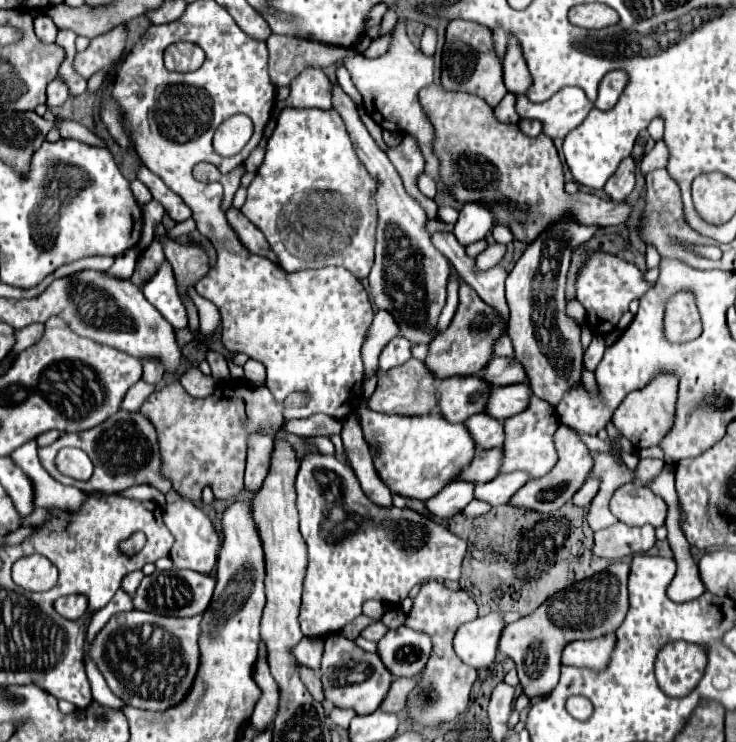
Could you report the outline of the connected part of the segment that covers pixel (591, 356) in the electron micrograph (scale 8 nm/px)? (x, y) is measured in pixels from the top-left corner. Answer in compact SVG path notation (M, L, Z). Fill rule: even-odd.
M594 336L592 344L590 344L590 346L588 346L588 350L586 350L586 368L588 368L588 370L592 370L592 372L596 370L598 362L602 360L604 350L606 350L606 346L604 346L604 338Z

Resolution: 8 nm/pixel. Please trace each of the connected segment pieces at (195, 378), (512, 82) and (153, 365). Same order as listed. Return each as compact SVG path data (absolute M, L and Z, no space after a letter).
M188 368L182 372L182 378L178 378L180 384L184 386L184 390L194 396L194 398L204 398L210 396L214 392L214 378L202 374L198 368Z
M510 37L507 46L506 58L502 62L502 80L504 86L510 92L518 92L518 94L526 94L530 82L530 72L528 66L522 58L522 49L516 38Z
M142 362L142 366L144 366L142 380L150 382L150 384L160 384L166 368L164 366L158 366L158 362Z

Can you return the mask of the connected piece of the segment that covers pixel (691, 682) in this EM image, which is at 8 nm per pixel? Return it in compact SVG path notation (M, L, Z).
M668 642L668 646L662 646L656 658L656 680L666 696L684 698L698 686L704 668L706 668L706 646L694 646L692 642Z

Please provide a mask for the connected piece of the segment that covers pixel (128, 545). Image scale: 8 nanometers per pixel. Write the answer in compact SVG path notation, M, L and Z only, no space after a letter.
M134 532L128 540L124 540L124 542L120 542L120 546L118 546L118 550L122 552L122 554L136 554L136 552L140 552L142 550L142 546L146 544L146 536L144 536L144 532Z

